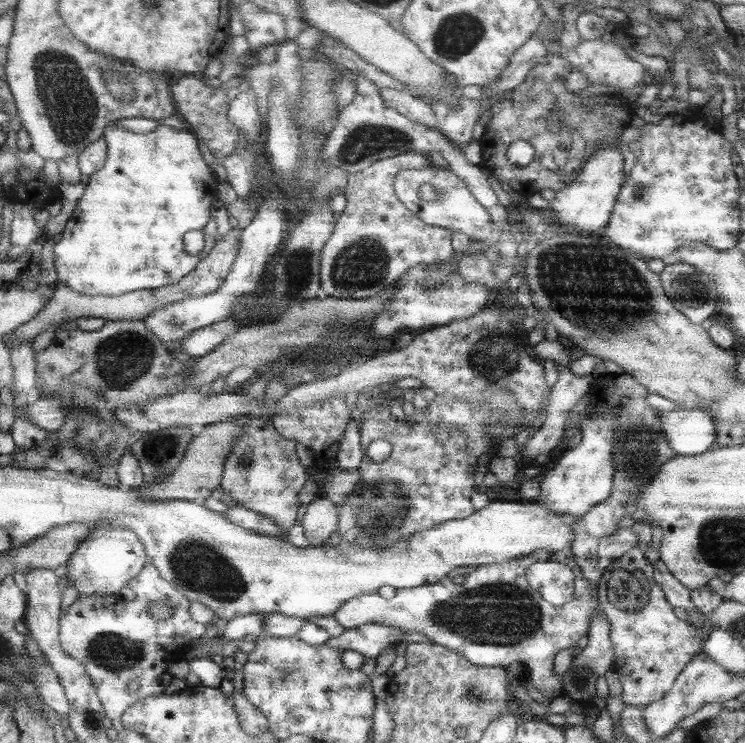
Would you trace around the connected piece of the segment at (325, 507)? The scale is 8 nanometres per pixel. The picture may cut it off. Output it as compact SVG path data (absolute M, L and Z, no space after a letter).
M319 496L309 504L303 525L313 546L320 547L332 538L334 532L339 532L339 506L331 498Z

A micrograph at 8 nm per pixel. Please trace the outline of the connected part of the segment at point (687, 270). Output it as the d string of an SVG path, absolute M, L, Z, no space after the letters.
M683 263L666 265L659 274L664 292L673 300L675 308L694 325L717 315L717 290L713 280L693 266Z

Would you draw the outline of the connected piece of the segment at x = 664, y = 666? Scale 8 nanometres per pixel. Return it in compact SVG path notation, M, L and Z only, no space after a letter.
M640 547L631 548L621 554L602 573L596 586L597 606L610 621L610 640L614 650L614 668L622 683L622 702L642 710L664 698L672 689L676 678L692 658L702 652L702 645L708 633L707 628L697 629L684 619L678 618L674 607L668 602L664 591L654 582L652 565Z

